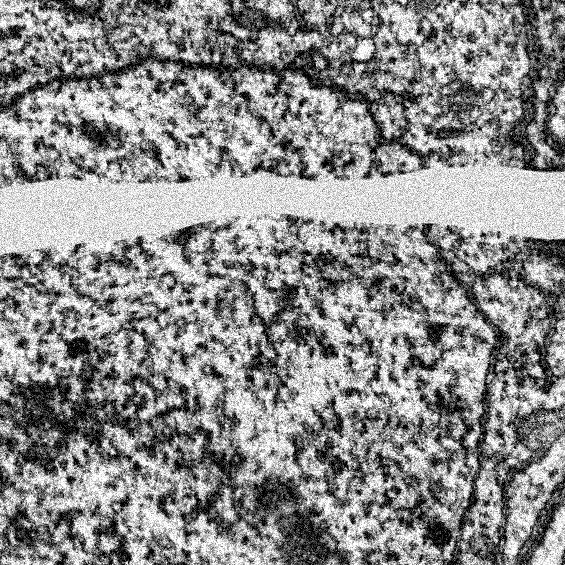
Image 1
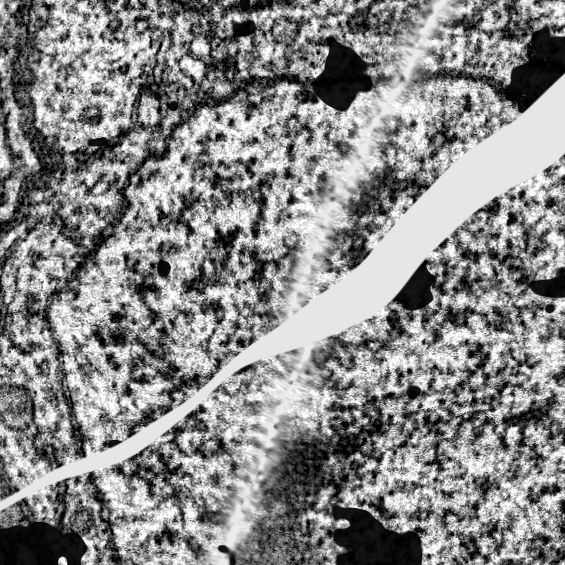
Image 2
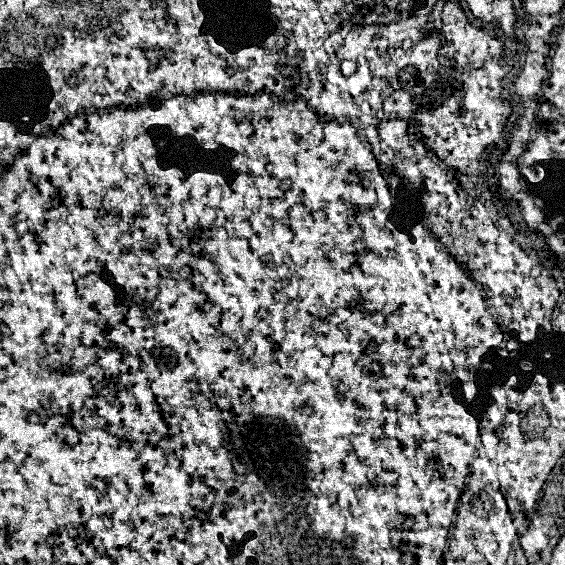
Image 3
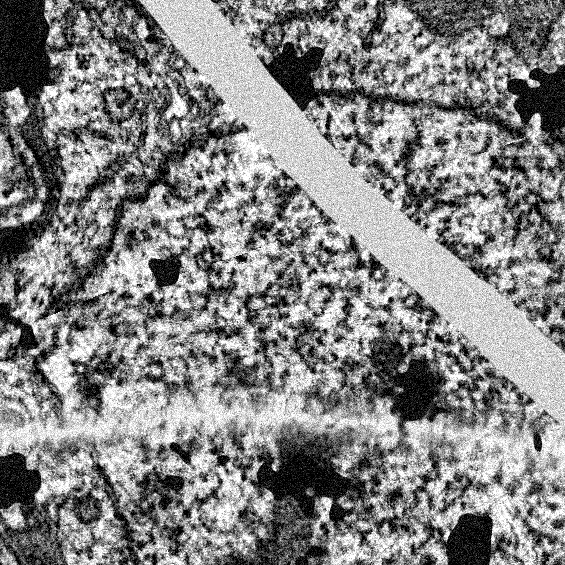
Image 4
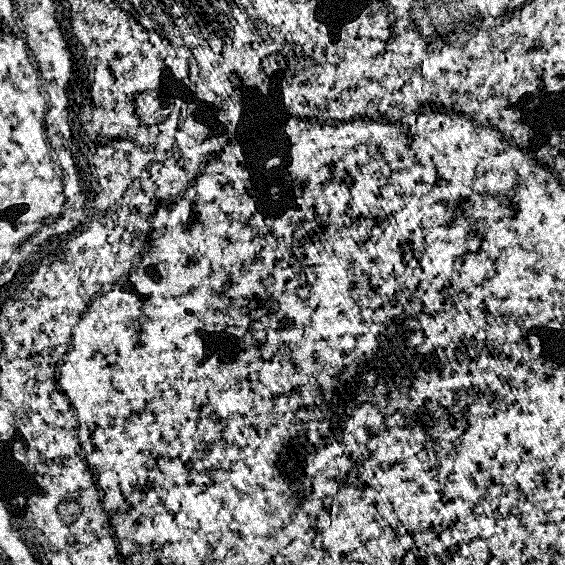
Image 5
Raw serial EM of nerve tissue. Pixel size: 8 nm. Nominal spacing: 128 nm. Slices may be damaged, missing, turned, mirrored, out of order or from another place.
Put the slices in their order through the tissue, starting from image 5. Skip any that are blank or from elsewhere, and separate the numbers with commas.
5, 4, 3, 2, 1

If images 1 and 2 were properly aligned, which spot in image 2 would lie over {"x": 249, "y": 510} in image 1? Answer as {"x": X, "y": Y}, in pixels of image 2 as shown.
{"x": 330, "y": 480}

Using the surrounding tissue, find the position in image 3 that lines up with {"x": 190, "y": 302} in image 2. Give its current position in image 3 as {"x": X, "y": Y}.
{"x": 364, "y": 302}

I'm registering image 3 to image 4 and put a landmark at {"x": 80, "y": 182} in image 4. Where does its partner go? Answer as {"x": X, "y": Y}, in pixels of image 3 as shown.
{"x": 454, "y": 172}

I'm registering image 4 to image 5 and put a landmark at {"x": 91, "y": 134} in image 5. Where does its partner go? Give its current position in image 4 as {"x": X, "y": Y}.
{"x": 62, "y": 133}

